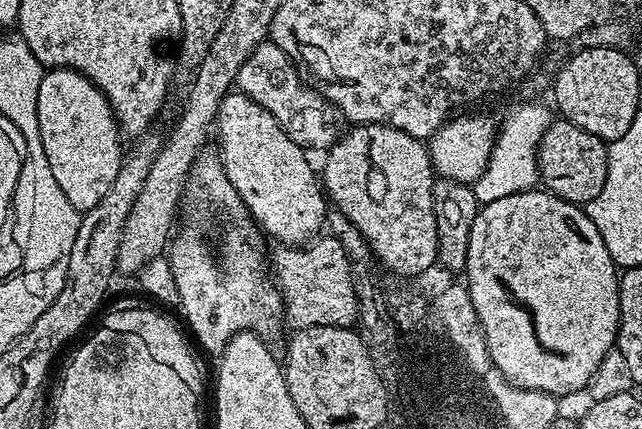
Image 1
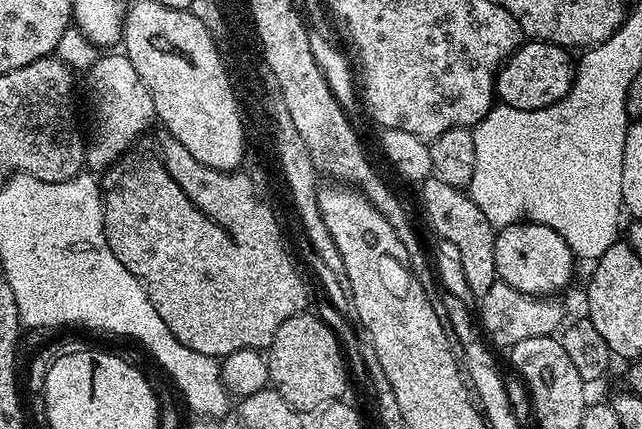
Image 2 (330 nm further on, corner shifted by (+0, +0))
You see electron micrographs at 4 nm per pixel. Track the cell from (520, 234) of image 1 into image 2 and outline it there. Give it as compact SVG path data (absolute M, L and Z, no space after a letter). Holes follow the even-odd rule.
M521 222L499 229L494 246L496 275L514 290L541 298L560 294L572 280L574 257L570 246L550 226Z

